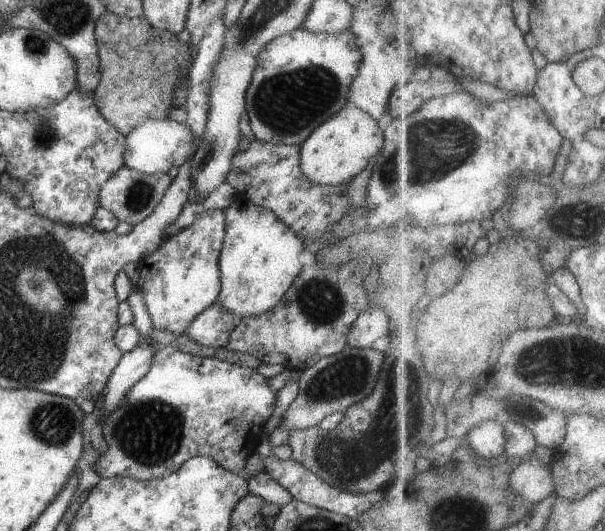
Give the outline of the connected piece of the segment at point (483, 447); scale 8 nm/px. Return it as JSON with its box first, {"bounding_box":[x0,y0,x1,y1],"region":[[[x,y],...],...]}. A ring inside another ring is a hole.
{"bounding_box":[467,420,509,460],"region":[[[494,420],[484,422],[481,426],[474,428],[467,439],[477,455],[486,460],[507,453],[509,439],[502,422]]]}

